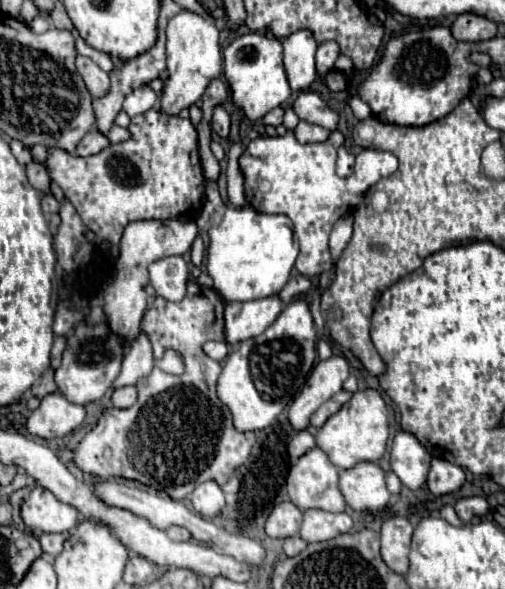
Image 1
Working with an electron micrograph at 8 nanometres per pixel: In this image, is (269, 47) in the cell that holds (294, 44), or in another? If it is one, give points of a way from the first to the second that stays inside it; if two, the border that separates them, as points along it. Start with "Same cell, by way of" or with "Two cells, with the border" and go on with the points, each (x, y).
Two cells, with the border (281, 40), (284, 49), (283, 63), (286, 71), (287, 81), (289, 82), (291, 89), (294, 91), (294, 95)

